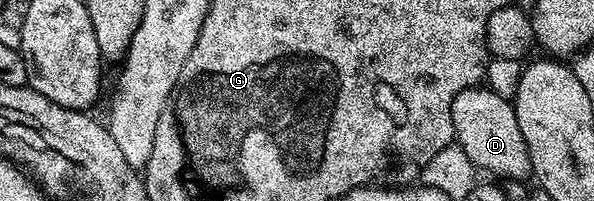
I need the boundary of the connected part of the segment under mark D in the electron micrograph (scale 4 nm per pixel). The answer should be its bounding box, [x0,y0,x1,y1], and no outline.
[451,86,531,181]

